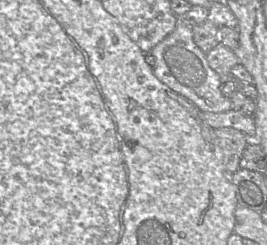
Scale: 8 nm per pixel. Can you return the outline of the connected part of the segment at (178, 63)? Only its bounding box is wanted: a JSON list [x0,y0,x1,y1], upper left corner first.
[150,19,232,113]

